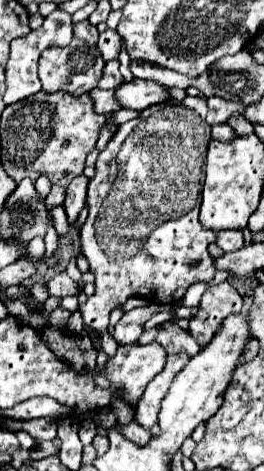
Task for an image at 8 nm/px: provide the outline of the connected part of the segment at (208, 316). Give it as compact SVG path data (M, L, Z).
M229 282L211 286L203 294L197 316L189 322L191 336L201 346L205 346L207 342L211 342L213 334L217 334L217 330L221 330L223 320L231 314L241 312L241 306L243 306L243 300L241 300L239 292Z

